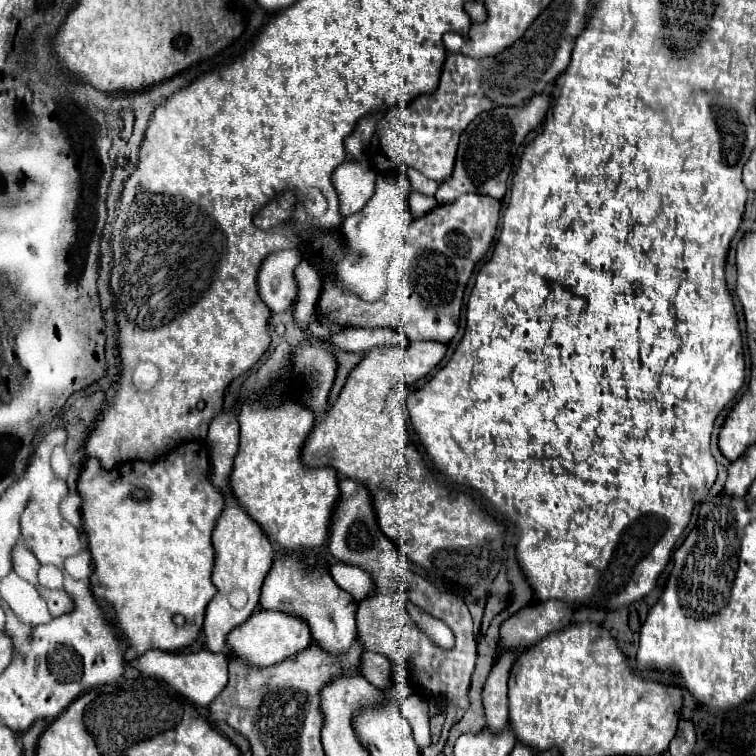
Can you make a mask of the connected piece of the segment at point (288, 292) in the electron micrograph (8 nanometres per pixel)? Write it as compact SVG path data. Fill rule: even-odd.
M292 248L270 254L262 262L258 272L258 292L272 314L284 312L292 306L296 298L294 268L300 264L300 260L302 256L298 248Z

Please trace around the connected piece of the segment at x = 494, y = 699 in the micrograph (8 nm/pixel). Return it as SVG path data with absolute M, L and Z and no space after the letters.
M506 652L500 656L500 660L494 664L484 692L482 692L482 704L484 704L484 716L486 726L492 732L502 732L508 726L508 674L514 664L516 656L512 652Z

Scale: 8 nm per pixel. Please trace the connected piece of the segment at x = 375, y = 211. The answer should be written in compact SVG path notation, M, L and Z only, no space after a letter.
M378 174L376 179L376 194L370 198L370 202L356 214L350 214L344 224L342 232L346 234L346 242L352 250L352 256L338 262L336 274L338 278L362 300L378 300L386 288L384 270L396 250L396 246L402 246L408 228L412 224L412 212L408 206L408 194L412 192L410 178L406 174Z

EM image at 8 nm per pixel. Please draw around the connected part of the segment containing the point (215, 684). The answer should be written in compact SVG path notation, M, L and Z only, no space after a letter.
M150 650L128 666L148 678L164 680L168 686L172 686L178 694L182 694L196 706L208 706L228 682L228 658L224 654L212 654L206 650L194 654L168 654L162 650Z

